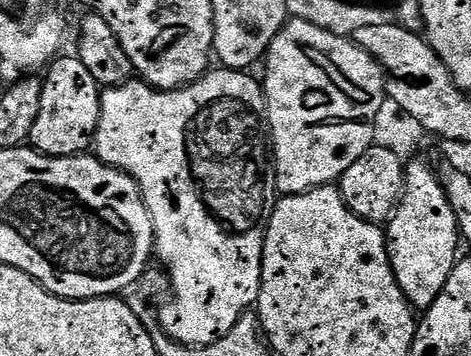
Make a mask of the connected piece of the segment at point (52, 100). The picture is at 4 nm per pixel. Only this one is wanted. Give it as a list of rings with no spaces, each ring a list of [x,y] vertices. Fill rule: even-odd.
[[[76,57],[61,58],[54,58],[48,64],[41,79],[39,111],[27,140],[28,146],[33,150],[51,157],[88,152],[93,145],[93,135],[97,132],[101,112],[102,88],[91,77],[91,73],[87,73],[83,61]]]

